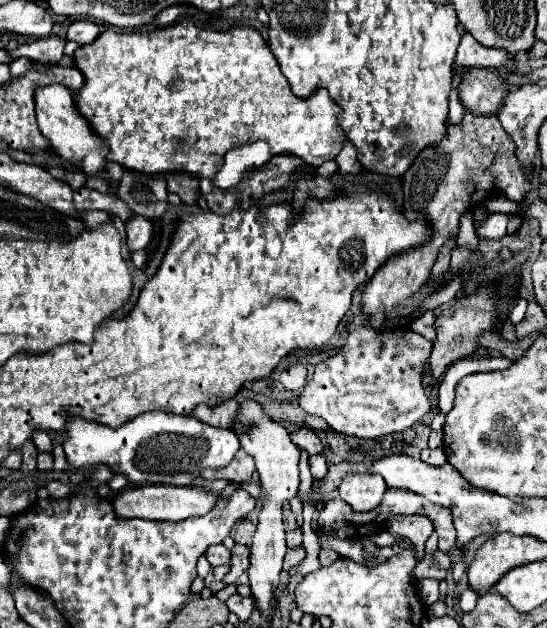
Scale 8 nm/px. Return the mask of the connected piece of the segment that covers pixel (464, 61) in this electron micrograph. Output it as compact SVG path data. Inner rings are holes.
M464 33L458 55L456 55L456 65L458 67L486 67L494 69L504 63L512 61L512 57L496 47L482 47L470 33Z

